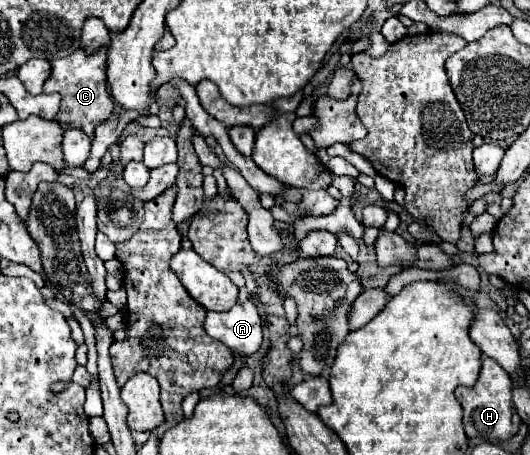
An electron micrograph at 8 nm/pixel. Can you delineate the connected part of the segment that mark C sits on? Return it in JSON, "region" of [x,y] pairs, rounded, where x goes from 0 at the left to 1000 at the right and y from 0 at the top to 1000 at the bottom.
{"region":[[[191,105],[179,119],[145,110],[126,127],[96,136],[96,145],[100,145],[100,158],[96,158],[96,171],[85,180],[81,202],[115,207],[119,224],[108,255],[111,273],[153,281],[157,290],[164,290],[168,303],[175,303],[179,281],[198,264],[206,264],[217,237],[217,220],[209,220],[209,202],[202,193],[202,110]]]}

